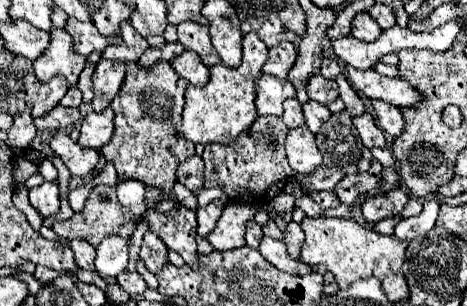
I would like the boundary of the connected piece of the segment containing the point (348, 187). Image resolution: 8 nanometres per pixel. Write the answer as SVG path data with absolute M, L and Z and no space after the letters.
M372 164L372 168L368 172L358 172L358 174L346 174L336 186L334 192L338 194L342 204L352 204L356 202L356 198L372 188L380 188L382 184L382 166L380 164Z

